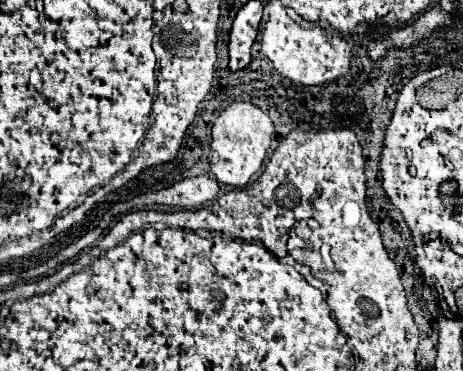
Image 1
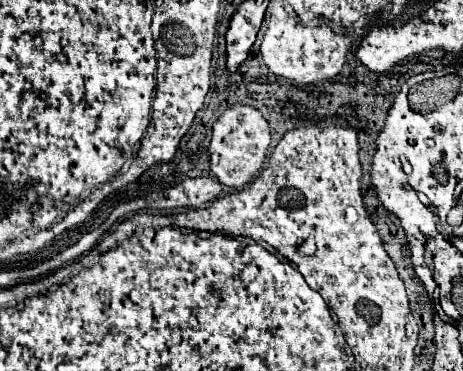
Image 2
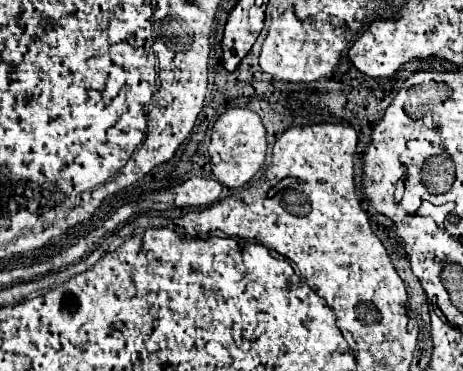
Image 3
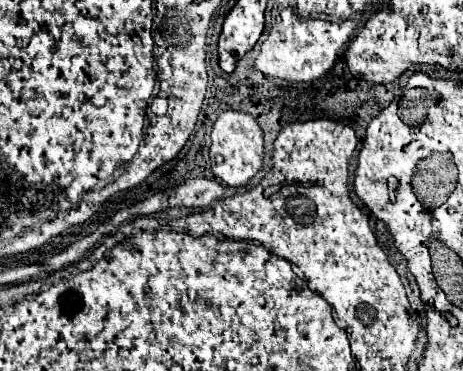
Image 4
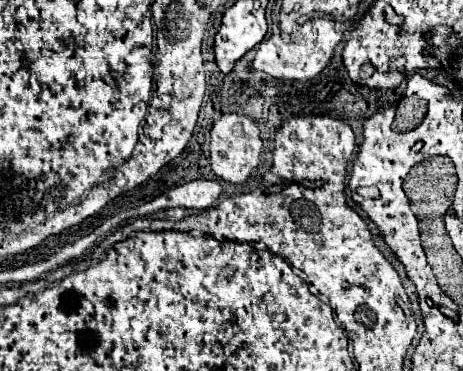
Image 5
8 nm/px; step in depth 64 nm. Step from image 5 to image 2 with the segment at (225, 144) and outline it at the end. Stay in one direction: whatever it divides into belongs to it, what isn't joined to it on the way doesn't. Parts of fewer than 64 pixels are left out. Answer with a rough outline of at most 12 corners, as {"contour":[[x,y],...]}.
{"contour":[[236,104],[212,126],[210,168],[242,188],[262,168],[270,126]]}

